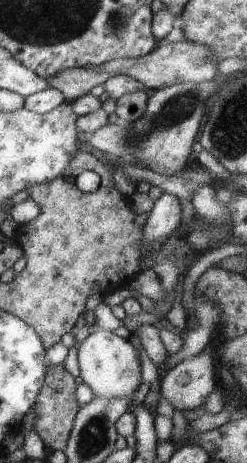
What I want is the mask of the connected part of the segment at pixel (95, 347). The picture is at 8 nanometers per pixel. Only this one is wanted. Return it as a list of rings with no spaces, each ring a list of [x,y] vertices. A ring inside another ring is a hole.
[[[99,329],[79,342],[77,364],[82,382],[94,396],[100,398],[127,398],[139,388],[140,364],[132,345],[113,331]]]

